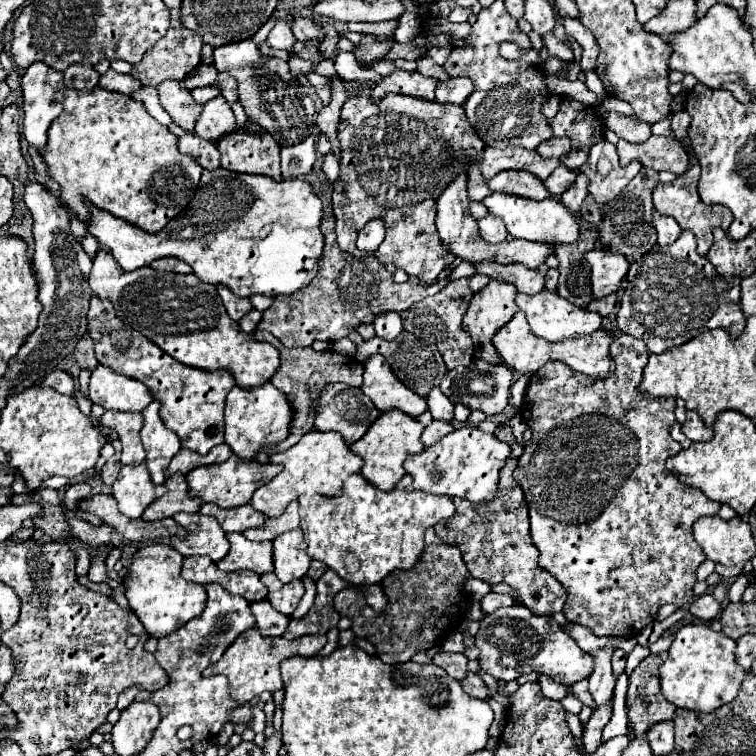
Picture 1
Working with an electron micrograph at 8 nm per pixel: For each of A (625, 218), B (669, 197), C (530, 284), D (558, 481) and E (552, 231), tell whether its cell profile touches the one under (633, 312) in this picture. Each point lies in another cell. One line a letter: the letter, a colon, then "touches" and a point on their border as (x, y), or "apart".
A: touches (643, 255)
B: touches (696, 242)
C: apart
D: touches (637, 338)
E: apart

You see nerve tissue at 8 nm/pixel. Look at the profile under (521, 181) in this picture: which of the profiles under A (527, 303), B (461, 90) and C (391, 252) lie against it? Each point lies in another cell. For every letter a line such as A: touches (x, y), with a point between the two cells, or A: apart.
A: apart
B: apart
C: touches (518, 170)

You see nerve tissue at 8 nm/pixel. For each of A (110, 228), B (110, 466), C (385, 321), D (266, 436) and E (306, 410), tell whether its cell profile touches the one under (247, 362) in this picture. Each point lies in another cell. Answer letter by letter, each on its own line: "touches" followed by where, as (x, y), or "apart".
A: touches (117, 261)
B: apart
C: apart
D: touches (252, 388)
E: touches (275, 348)

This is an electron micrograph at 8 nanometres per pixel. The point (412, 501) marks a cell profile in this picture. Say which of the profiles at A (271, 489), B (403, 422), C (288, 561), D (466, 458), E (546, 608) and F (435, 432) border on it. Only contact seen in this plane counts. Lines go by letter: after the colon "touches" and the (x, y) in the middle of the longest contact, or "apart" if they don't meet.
A: touches (328, 496)
B: touches (377, 486)
C: touches (301, 543)
D: touches (426, 490)
E: touches (450, 516)
F: apart

